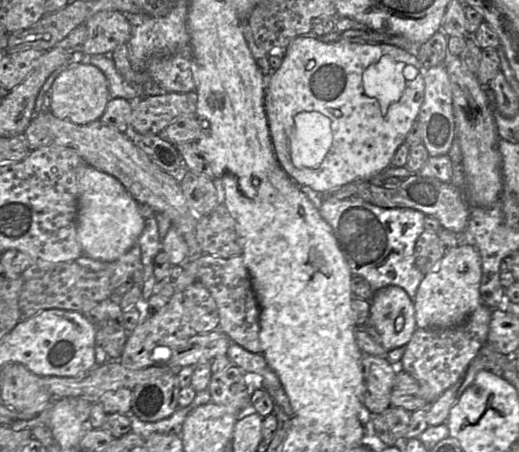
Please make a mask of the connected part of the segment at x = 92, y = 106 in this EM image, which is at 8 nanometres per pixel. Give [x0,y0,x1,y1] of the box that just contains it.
[48,62,109,125]

